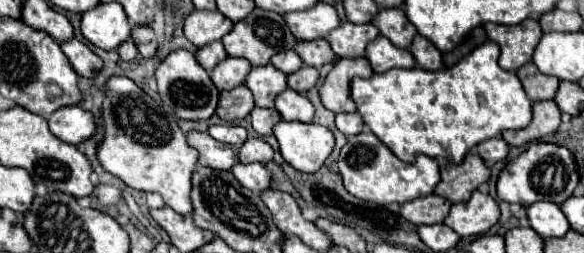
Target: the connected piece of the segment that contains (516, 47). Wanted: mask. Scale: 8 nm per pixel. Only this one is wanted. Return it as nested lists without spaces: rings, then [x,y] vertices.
[[[526,19],[522,25],[484,25],[488,39],[500,45],[498,65],[506,71],[516,71],[528,63],[542,37],[536,19]]]

